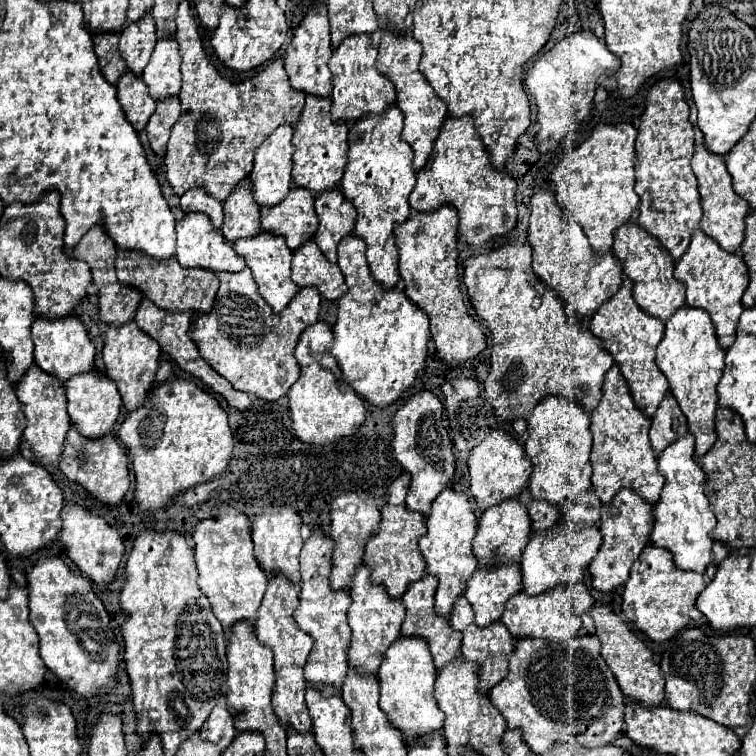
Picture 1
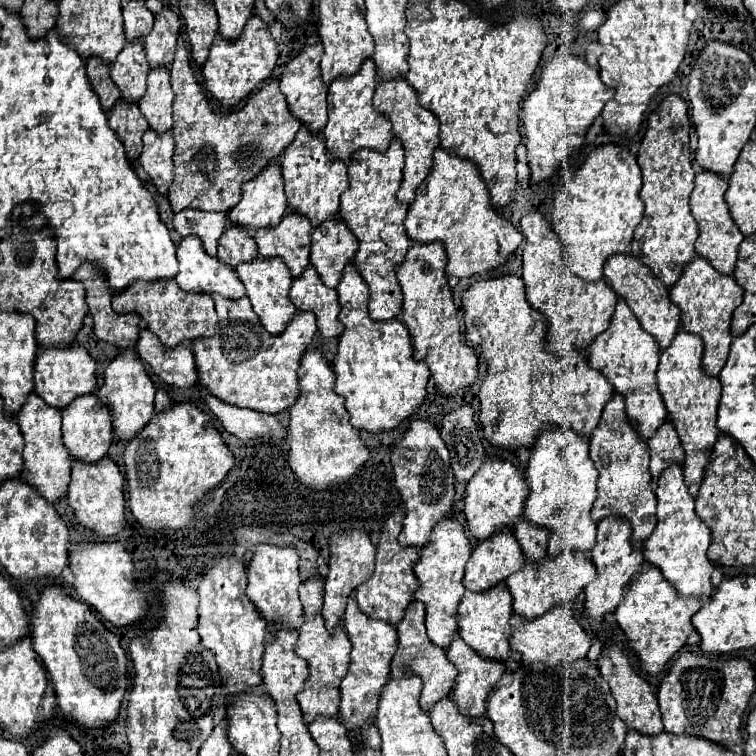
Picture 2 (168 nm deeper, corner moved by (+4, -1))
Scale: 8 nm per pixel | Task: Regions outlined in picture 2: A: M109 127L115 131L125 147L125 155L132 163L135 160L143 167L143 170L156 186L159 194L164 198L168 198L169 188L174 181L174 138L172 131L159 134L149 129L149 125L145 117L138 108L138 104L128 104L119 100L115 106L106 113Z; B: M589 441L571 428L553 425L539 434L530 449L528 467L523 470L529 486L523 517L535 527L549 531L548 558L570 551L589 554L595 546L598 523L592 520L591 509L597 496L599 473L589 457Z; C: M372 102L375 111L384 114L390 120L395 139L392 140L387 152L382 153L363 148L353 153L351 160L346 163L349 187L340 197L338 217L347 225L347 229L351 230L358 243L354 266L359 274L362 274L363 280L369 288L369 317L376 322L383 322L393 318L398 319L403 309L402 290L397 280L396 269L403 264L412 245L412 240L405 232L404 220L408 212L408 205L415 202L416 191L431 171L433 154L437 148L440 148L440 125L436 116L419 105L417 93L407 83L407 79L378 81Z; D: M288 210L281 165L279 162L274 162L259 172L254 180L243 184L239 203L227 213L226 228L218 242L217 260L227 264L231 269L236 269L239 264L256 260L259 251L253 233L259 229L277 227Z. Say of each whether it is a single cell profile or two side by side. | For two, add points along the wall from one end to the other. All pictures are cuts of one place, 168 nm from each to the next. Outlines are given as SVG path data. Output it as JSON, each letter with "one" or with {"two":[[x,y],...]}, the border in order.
{"A":{"two":[[148,128],[141,139],[141,151],[138,159]]},"B":"one","C":{"two":[[395,139],[400,143],[404,152],[402,177],[396,197],[407,205]]},"D":{"two":[[227,222],[233,226],[242,227],[252,234]]}}

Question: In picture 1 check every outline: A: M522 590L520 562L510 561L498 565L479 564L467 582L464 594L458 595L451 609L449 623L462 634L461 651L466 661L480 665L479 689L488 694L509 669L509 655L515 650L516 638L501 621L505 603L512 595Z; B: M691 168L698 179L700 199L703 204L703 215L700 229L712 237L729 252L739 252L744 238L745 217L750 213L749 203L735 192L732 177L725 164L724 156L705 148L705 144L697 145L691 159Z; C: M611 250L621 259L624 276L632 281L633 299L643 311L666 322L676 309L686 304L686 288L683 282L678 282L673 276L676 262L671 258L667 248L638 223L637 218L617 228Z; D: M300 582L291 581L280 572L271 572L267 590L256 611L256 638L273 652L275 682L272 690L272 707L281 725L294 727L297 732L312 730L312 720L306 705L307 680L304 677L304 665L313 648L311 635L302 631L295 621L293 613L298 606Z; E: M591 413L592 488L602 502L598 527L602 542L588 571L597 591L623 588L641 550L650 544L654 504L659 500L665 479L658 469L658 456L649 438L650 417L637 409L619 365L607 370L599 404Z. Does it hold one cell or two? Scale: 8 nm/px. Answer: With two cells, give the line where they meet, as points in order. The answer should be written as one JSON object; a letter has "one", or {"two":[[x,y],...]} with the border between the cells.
{"A":{"two":[[464,593],[472,607],[473,619],[477,625],[484,626],[493,620],[499,620]]},"B":"one","C":"one","D":"one","E":{"two":[[602,504],[608,501],[623,486],[630,486],[640,496],[653,504]]}}

